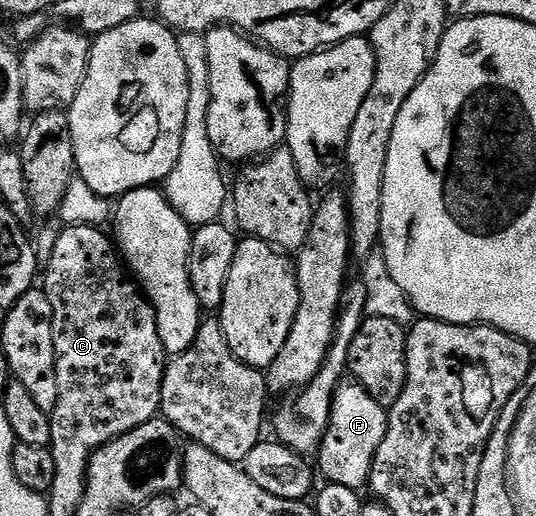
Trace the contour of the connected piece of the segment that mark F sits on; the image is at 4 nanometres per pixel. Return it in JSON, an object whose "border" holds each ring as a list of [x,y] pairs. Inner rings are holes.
{"border":[[[341,383],[336,388],[336,394],[332,400],[332,410],[330,411],[330,423],[326,435],[320,444],[318,460],[320,460],[320,469],[318,465],[318,473],[325,478],[325,482],[341,485],[342,487],[350,487],[357,491],[363,490],[368,485],[368,476],[372,470],[374,463],[374,455],[378,455],[378,447],[382,447],[382,439],[386,435],[386,427],[388,426],[388,409],[379,405],[374,399],[370,399],[370,395],[361,385],[355,383]]]}

